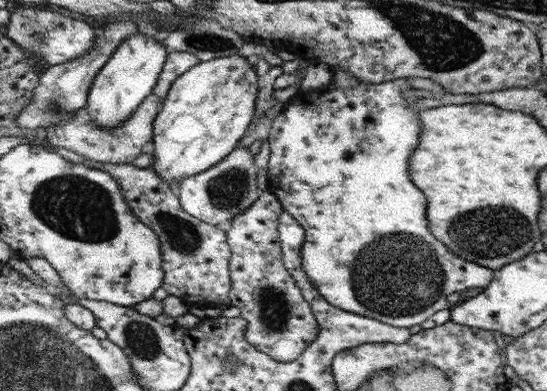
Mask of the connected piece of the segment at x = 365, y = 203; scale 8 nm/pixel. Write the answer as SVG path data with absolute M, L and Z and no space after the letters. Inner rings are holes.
M394 79L383 83L369 83L358 80L354 87L336 87L333 80L320 88L309 91L300 90L289 102L284 105L283 111L274 118L270 127L268 140L270 143L270 157L268 163L268 192L275 193L279 201L306 230L306 242L303 244L302 261L304 272L312 284L319 289L319 293L333 305L344 309L346 312L353 312L360 316L372 317L374 320L384 321L398 328L410 328L424 320L428 320L438 310L450 308L448 301L449 294L462 292L468 288L486 288L490 286L491 280L495 278L495 271L486 268L484 265L459 257L443 243L438 240L434 233L428 230L426 220L426 196L424 192L410 180L408 168L410 168L410 156L414 154L418 146L418 138L422 132L419 113L420 108L412 108L418 97L408 94L414 90L408 79Z

